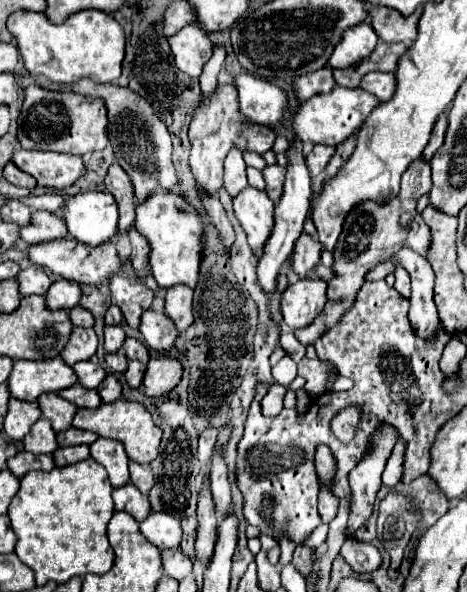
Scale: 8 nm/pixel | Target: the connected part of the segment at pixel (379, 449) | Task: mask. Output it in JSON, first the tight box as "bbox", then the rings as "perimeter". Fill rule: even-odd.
{"bbox":[348,426,396,536],"perimeter":[[[384,426],[376,432],[372,448],[368,450],[366,458],[350,472],[350,488],[352,488],[352,512],[348,520],[350,536],[370,518],[374,510],[374,500],[378,490],[382,488],[380,474],[390,458],[390,452],[396,444],[396,432],[390,426]]]}

